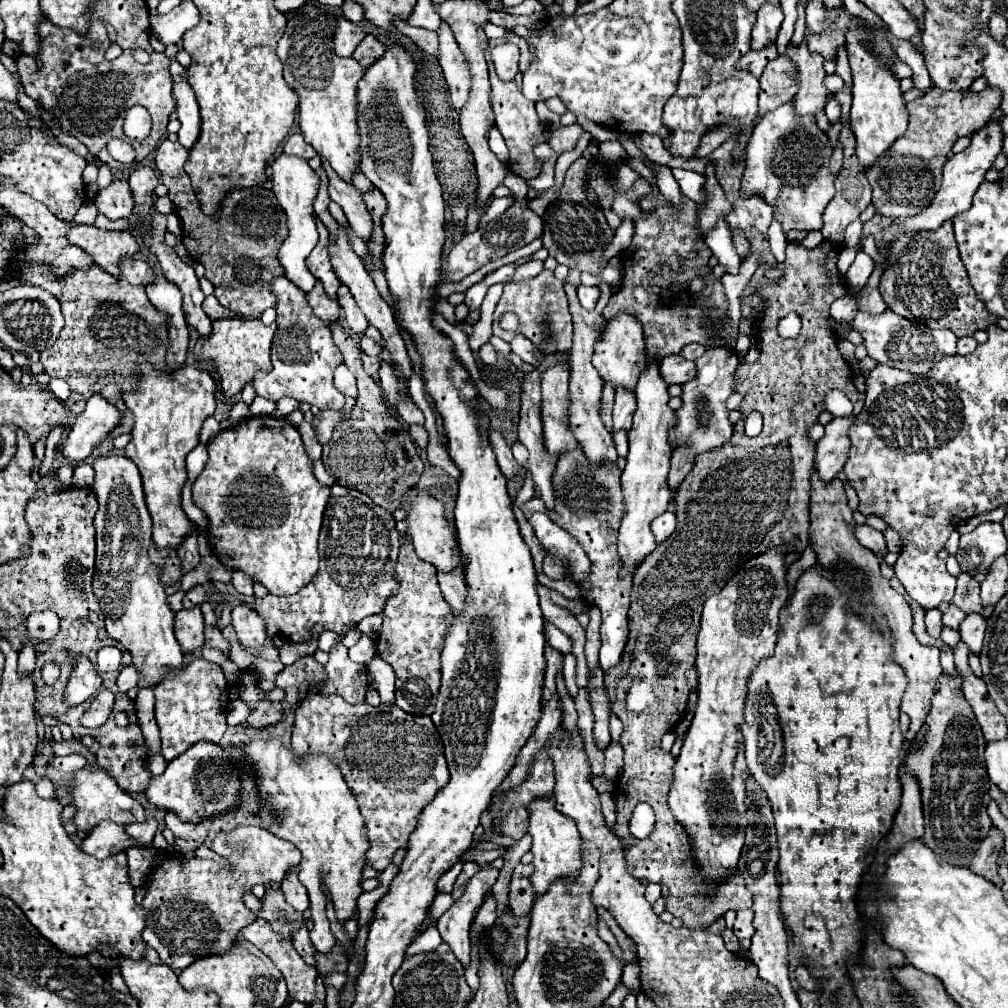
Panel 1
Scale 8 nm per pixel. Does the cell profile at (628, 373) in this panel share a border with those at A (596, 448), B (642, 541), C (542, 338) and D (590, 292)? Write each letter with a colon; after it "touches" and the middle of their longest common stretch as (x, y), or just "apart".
A: touches (593, 353)
B: touches (640, 374)
C: apart
D: apart

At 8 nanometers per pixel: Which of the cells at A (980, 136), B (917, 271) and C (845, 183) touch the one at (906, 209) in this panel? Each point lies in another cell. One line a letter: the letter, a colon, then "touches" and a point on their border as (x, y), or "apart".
A: touches (932, 198)
B: apart
C: touches (870, 186)

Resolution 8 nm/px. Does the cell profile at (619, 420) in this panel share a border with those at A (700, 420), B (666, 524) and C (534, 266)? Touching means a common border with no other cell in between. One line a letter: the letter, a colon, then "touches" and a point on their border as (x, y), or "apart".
A: apart
B: apart
C: apart

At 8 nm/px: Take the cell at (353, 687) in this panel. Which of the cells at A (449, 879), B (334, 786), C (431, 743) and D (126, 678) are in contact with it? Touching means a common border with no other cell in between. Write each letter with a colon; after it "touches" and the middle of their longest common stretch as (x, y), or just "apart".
A: apart
B: apart
C: touches (340, 697)
D: apart

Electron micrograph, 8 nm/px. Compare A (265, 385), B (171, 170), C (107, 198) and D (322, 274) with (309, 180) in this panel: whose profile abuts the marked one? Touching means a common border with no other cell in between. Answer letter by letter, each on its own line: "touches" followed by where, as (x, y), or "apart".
A: touches (294, 284)
B: touches (287, 230)
C: apart
D: touches (312, 250)

